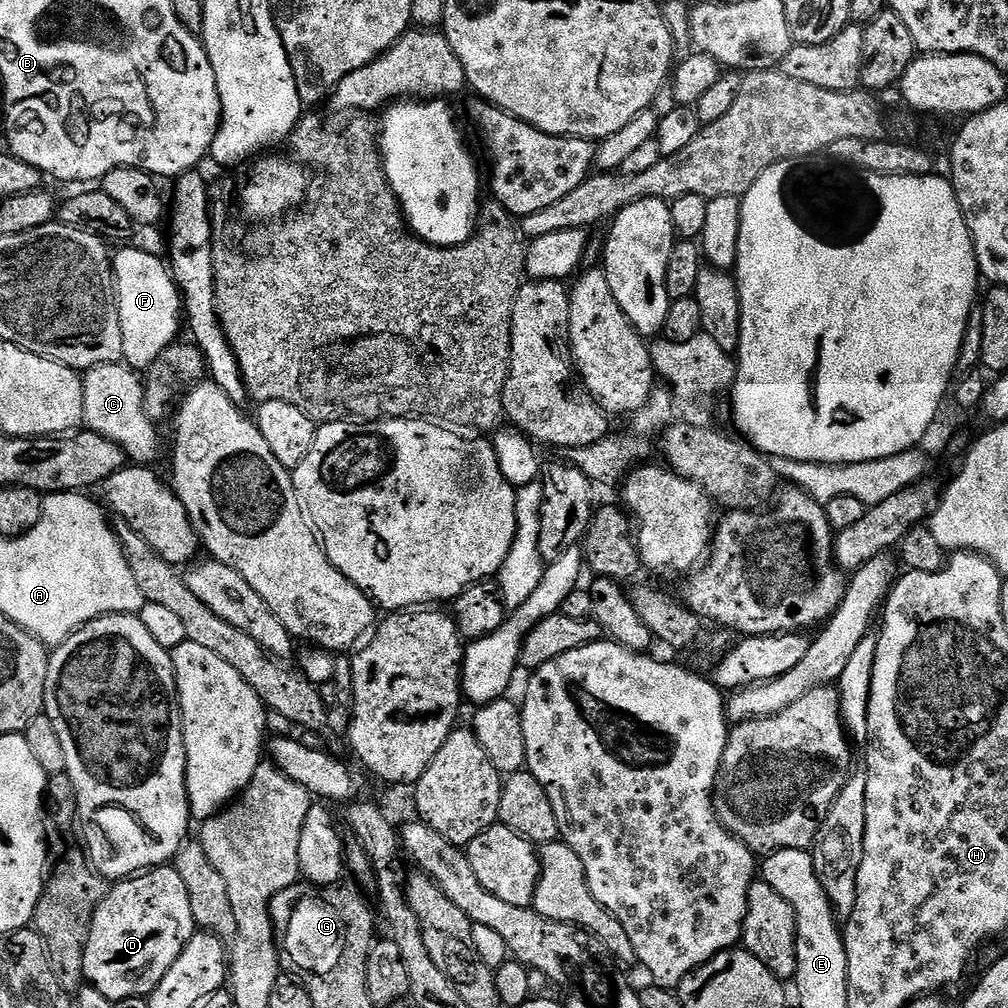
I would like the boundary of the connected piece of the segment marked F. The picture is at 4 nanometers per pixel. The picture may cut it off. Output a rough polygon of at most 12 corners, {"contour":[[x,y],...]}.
{"contour":[[128,248],[114,260],[123,363],[148,368],[182,332],[167,263]]}

